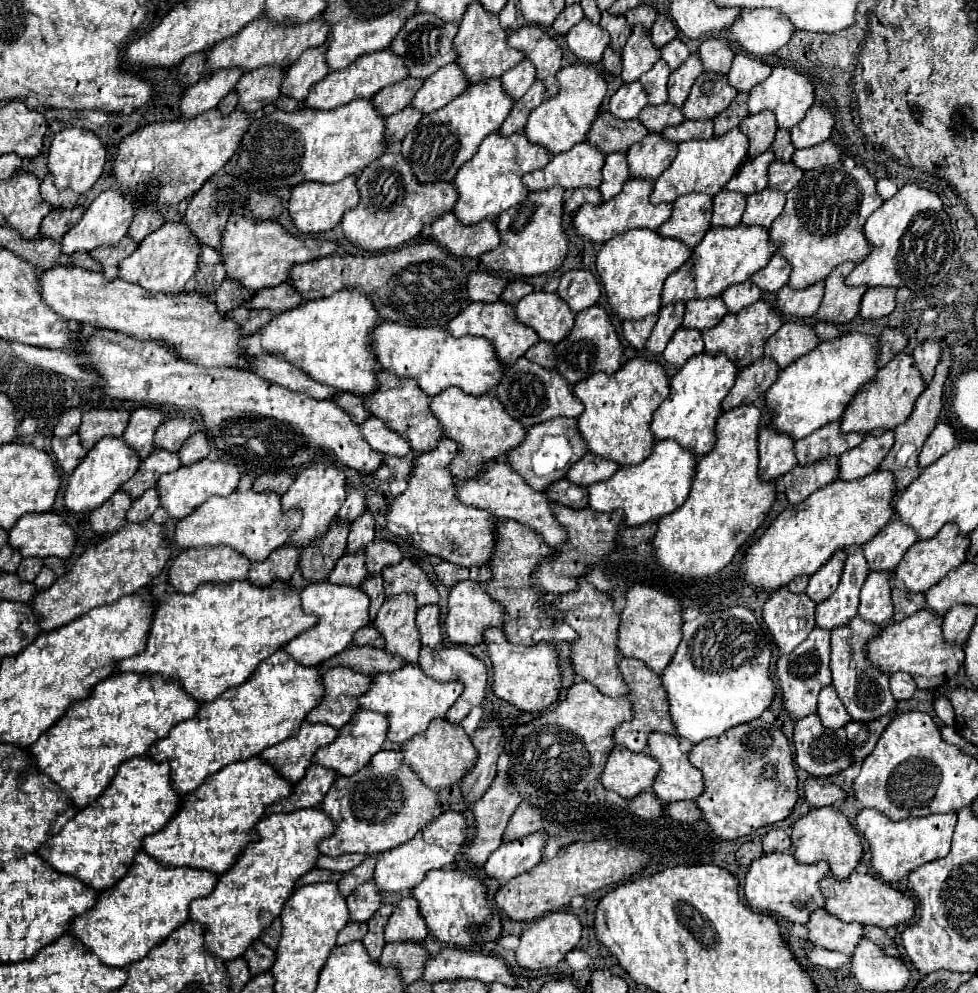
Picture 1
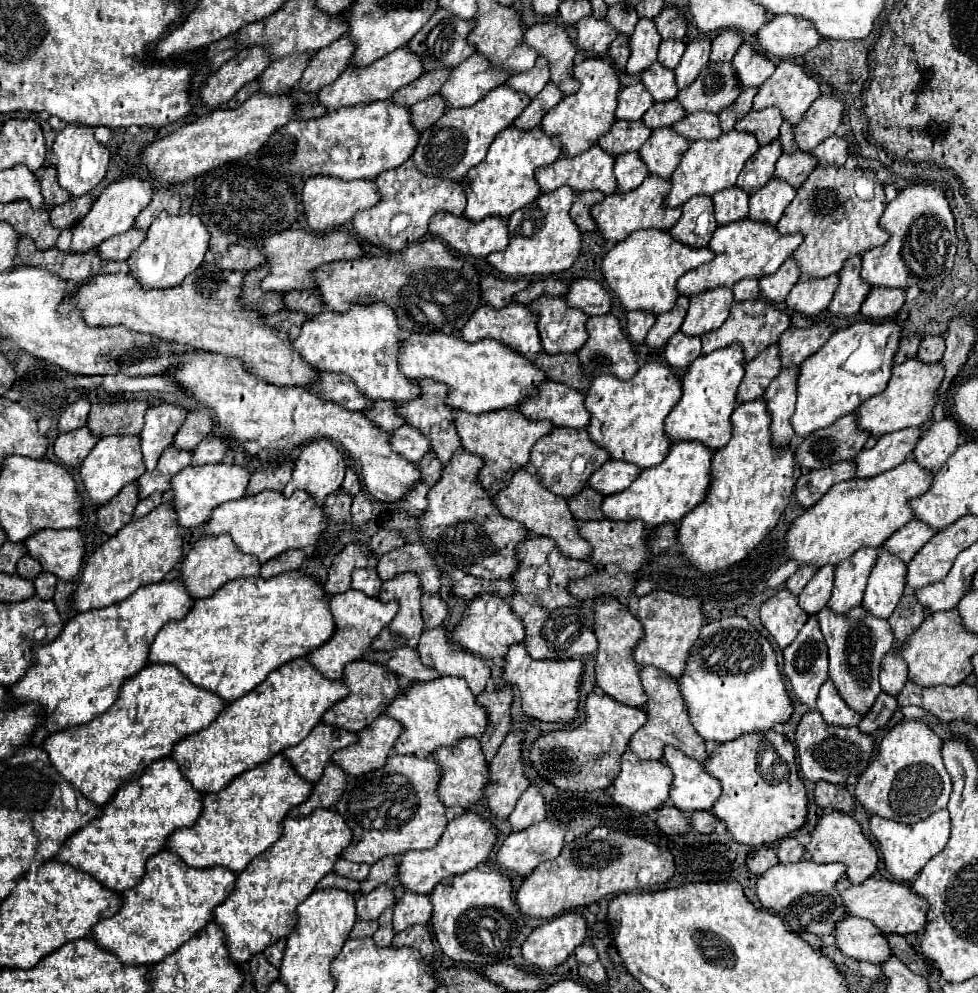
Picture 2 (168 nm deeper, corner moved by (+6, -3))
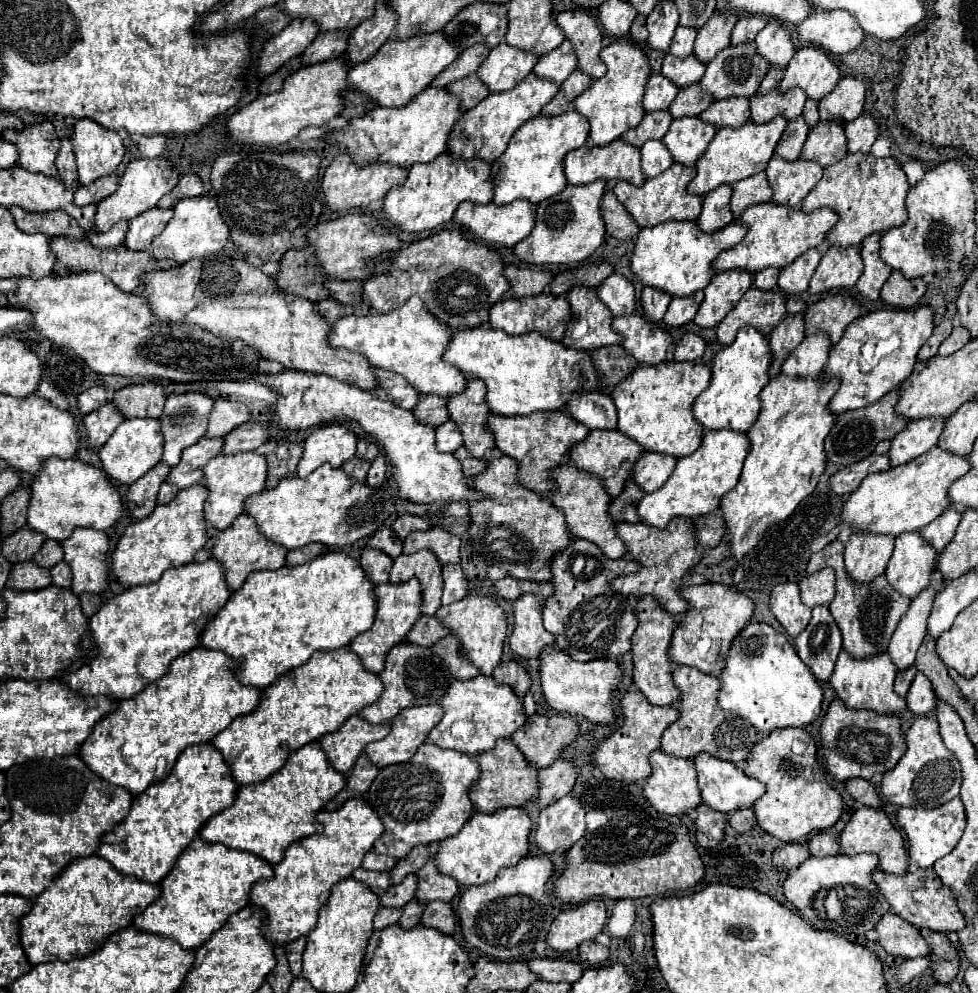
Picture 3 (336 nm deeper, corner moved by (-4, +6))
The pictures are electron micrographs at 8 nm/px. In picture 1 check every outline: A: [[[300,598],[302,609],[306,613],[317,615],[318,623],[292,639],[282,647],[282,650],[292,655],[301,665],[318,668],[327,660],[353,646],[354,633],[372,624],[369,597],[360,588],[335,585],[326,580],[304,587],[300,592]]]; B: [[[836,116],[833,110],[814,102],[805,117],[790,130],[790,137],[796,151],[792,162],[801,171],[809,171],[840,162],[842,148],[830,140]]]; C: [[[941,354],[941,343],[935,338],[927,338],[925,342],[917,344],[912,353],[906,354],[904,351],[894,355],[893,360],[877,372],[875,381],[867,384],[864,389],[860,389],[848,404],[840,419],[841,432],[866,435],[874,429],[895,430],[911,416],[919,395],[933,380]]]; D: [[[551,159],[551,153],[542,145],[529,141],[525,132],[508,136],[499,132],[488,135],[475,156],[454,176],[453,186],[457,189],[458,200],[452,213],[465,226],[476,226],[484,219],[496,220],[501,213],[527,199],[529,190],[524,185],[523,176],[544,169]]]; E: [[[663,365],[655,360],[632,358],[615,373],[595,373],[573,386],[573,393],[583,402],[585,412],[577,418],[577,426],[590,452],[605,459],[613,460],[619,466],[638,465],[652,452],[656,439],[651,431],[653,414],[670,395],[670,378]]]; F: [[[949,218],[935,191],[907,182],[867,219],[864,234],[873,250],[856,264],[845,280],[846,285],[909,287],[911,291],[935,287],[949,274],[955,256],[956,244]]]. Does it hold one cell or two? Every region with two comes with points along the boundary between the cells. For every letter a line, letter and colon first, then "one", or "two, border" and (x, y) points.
A: one
B: two, border (829, 140), (823, 140), (812, 146), (796, 149)
C: two, border (911, 353), (914, 365), (926, 384)
D: one
E: one
F: one

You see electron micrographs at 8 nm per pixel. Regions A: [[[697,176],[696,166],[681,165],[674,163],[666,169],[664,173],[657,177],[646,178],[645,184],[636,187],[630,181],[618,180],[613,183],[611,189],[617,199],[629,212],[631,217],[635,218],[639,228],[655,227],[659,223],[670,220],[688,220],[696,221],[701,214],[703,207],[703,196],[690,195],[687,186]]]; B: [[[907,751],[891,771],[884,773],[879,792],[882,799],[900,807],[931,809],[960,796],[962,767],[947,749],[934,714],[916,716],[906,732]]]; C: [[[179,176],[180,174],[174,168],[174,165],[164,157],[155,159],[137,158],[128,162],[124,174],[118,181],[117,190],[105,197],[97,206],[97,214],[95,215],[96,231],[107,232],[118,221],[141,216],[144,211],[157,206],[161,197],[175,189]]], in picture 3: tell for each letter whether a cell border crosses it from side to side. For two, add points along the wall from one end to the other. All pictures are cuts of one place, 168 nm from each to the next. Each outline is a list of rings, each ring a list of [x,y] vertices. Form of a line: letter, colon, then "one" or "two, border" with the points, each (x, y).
A: one
B: one
C: one

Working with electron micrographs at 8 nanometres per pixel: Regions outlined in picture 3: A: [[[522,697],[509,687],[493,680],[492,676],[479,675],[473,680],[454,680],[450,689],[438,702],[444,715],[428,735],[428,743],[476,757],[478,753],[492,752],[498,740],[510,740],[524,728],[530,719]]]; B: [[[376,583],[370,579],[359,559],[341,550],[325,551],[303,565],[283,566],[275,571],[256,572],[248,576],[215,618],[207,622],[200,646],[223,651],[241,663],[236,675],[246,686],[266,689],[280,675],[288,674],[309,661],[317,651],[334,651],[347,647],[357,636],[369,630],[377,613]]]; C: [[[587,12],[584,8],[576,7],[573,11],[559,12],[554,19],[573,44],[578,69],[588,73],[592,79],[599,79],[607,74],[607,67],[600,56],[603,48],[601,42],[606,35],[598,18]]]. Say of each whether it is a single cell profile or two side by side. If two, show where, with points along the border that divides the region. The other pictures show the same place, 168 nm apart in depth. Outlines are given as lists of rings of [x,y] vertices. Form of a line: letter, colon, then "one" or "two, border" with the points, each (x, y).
A: one
B: one
C: one

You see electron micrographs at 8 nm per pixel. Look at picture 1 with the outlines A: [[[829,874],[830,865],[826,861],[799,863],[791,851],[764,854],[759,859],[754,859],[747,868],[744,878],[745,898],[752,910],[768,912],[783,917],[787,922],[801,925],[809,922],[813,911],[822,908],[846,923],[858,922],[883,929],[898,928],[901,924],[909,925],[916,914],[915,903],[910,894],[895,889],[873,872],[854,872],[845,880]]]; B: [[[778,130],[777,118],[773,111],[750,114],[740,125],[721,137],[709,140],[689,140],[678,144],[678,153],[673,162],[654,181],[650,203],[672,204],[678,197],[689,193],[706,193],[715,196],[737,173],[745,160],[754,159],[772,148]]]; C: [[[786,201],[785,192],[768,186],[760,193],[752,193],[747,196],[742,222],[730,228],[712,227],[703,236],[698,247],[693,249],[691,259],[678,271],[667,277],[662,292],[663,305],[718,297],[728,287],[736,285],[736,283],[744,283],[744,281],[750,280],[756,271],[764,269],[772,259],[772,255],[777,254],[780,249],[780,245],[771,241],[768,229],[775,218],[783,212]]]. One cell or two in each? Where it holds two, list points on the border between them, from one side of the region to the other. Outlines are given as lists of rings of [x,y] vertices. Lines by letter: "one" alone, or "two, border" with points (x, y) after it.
A: two, border (829, 875), (819, 883), (819, 888), (825, 900), (824, 907)
B: two, border (739, 126), (740, 131), (748, 139), (748, 157)
C: two, border (742, 222), (763, 226), (767, 230)

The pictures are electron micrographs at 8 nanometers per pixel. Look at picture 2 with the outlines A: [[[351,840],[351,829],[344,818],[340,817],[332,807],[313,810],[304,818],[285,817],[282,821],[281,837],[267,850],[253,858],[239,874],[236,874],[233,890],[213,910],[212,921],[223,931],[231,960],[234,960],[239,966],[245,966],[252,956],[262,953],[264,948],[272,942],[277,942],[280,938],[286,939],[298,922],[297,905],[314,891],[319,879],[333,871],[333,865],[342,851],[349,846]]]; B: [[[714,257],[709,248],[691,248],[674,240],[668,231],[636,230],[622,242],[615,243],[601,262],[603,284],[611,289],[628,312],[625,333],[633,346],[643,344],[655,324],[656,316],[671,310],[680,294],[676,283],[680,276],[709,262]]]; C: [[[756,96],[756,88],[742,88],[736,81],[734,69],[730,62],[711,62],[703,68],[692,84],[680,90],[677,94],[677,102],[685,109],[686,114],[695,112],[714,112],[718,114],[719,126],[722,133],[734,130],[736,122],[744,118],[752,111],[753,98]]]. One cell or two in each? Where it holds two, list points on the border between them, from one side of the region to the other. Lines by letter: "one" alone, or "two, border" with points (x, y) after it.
A: one
B: two, border (628, 313), (631, 310), (649, 311), (655, 317)
C: two, border (742, 89), (729, 105), (717, 113)

